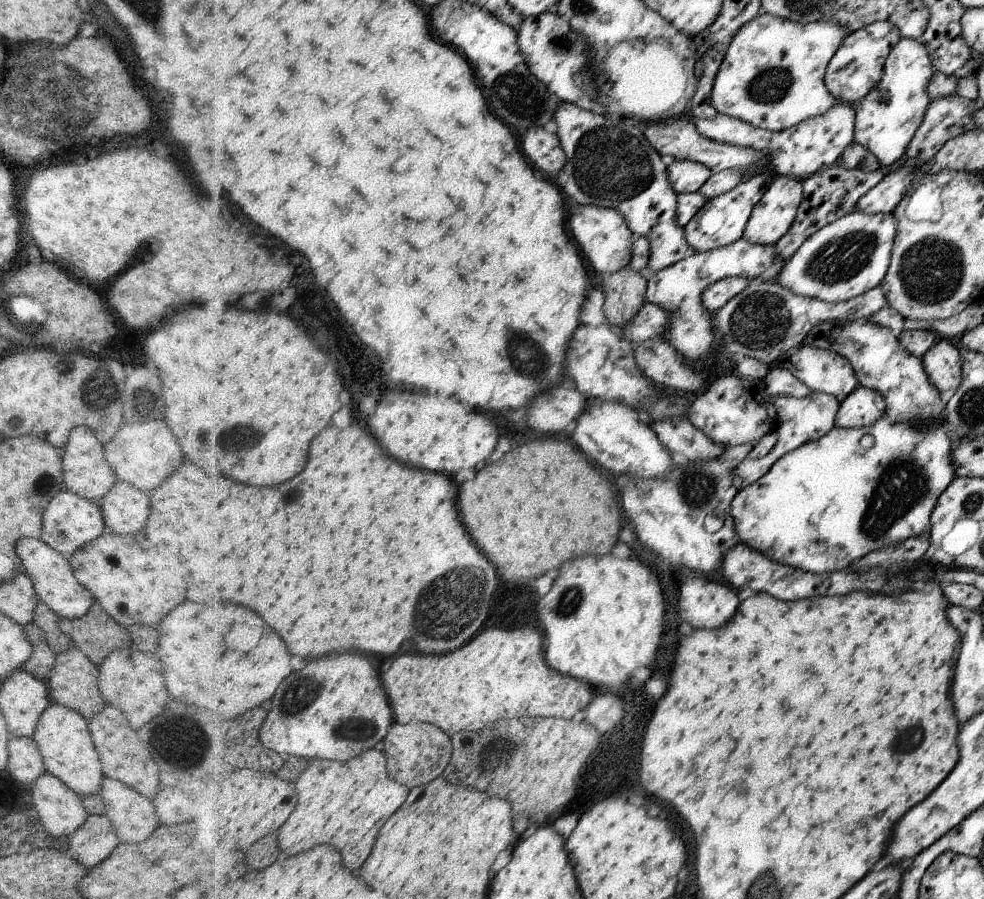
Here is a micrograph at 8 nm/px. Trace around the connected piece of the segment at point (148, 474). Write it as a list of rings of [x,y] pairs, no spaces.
[[[164,419],[143,423],[126,423],[116,432],[112,441],[103,445],[104,458],[115,472],[117,481],[129,482],[143,491],[152,492],[172,476],[184,458],[181,446]]]

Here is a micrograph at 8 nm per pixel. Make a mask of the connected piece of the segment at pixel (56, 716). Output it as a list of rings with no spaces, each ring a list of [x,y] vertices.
[[[52,703],[42,713],[32,736],[48,773],[57,776],[68,788],[84,796],[98,795],[104,780],[99,754],[88,723],[89,721],[74,709]]]

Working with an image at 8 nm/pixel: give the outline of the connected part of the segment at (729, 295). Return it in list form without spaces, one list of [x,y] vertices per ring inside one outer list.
[[[742,276],[723,278],[721,281],[713,282],[698,296],[698,302],[704,306],[704,310],[711,314],[718,312],[722,306],[726,306],[734,296],[738,296],[749,282]]]

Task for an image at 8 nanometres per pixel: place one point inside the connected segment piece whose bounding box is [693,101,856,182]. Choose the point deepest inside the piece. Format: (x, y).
(817, 143)

